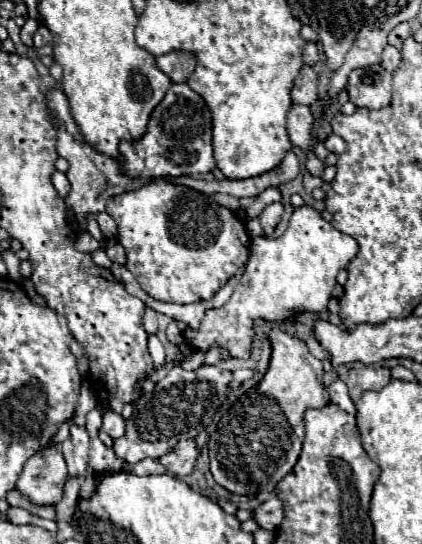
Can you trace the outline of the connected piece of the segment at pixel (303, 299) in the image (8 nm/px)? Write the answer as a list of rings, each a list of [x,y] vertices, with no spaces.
[[[307,204],[301,208],[295,208],[295,212],[289,220],[289,228],[279,238],[275,238],[275,240],[267,240],[265,236],[253,238],[249,262],[245,266],[243,276],[239,278],[239,284],[235,286],[229,302],[223,304],[221,308],[207,310],[199,328],[193,330],[187,326],[183,336],[197,350],[207,352],[213,346],[221,346],[229,352],[229,358],[247,360],[251,356],[251,342],[255,338],[255,322],[259,322],[259,320],[263,320],[263,322],[295,322],[297,316],[303,312],[313,312],[313,314],[325,312],[327,302],[331,298],[331,290],[337,284],[337,280],[335,280],[337,272],[341,268],[347,268],[347,264],[355,258],[357,252],[359,252],[357,240],[335,230],[327,220],[321,218],[321,214],[315,208],[311,208]]]

